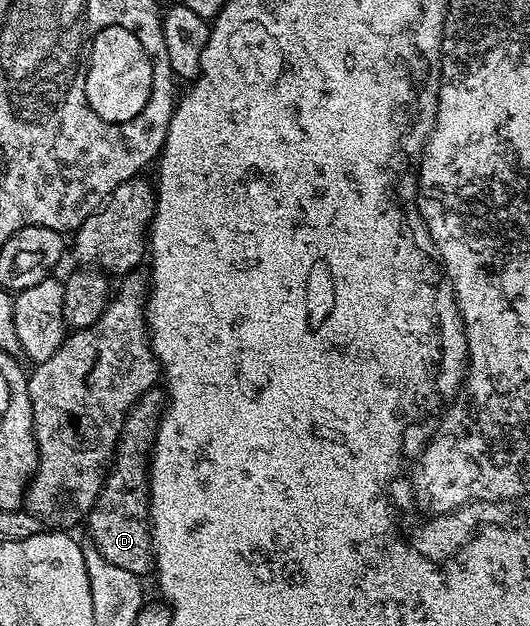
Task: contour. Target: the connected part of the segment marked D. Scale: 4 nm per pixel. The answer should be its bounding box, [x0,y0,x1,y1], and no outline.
[87,386,166,577]

